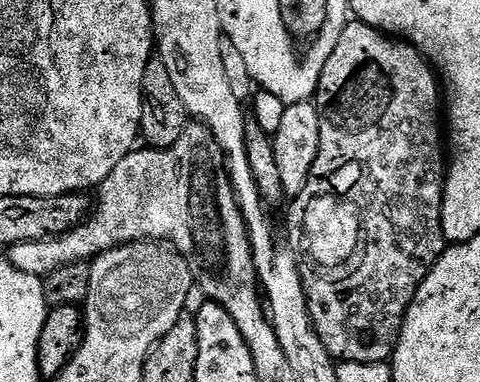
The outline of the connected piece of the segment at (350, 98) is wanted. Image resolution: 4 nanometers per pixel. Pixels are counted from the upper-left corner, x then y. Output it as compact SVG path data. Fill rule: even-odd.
M350 20L347 21L340 40L336 40L336 48L332 48L332 56L328 56L328 64L324 64L324 72L320 76L316 95L316 105L320 128L319 151L316 154L314 167L311 168L307 187L292 200L294 211L290 214L291 243L289 242L289 245L294 251L294 259L298 262L300 280L304 284L312 324L320 340L324 340L324 348L328 348L328 352L338 362L389 363L394 347L398 344L408 308L420 284L448 245L442 227L442 193L446 191L448 158L444 153L444 122L440 117L440 78L434 67L409 42L391 40L382 31L375 30L366 22Z

